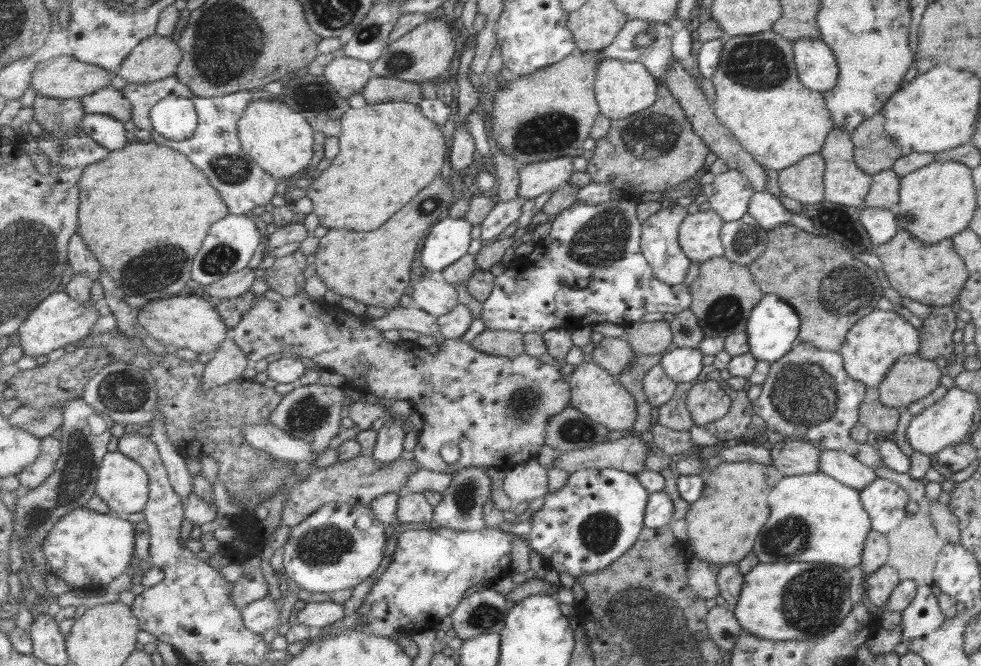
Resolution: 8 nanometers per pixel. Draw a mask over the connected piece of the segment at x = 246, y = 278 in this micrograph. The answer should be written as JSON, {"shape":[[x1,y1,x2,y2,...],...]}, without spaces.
{"shape":[[245,269,242,272,238,272,238,274,230,275,224,280,212,284,212,286,202,285,199,292,206,292,207,295,211,295,218,301,221,299,238,298,238,296,247,294,252,290,252,286,254,286,258,276,256,276,256,269]]}

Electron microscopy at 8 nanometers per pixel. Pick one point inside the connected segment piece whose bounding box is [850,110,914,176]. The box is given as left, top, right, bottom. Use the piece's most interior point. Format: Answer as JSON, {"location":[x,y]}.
{"location":[874,152]}

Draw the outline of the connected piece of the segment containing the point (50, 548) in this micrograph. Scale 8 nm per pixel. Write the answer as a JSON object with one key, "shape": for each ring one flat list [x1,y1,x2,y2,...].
{"shape":[[88,507,69,512,43,543,43,552,51,565,51,572,74,590,84,586,110,586,134,562,137,538,135,525,128,519,96,512]]}

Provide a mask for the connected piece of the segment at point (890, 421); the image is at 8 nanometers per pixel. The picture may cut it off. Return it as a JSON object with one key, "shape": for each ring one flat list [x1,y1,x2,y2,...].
{"shape":[[868,388,859,406,859,424,869,431,888,436,895,432,900,419,900,411,884,406,879,401,876,388]]}

